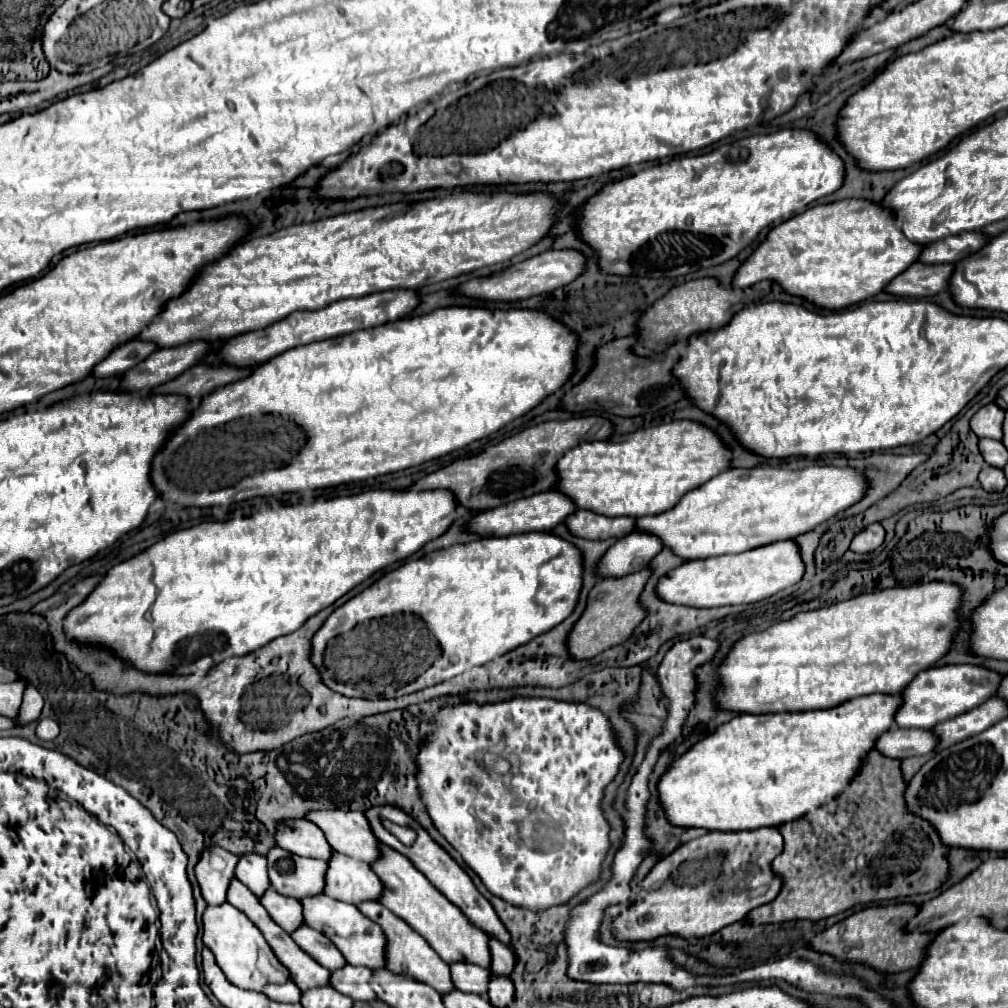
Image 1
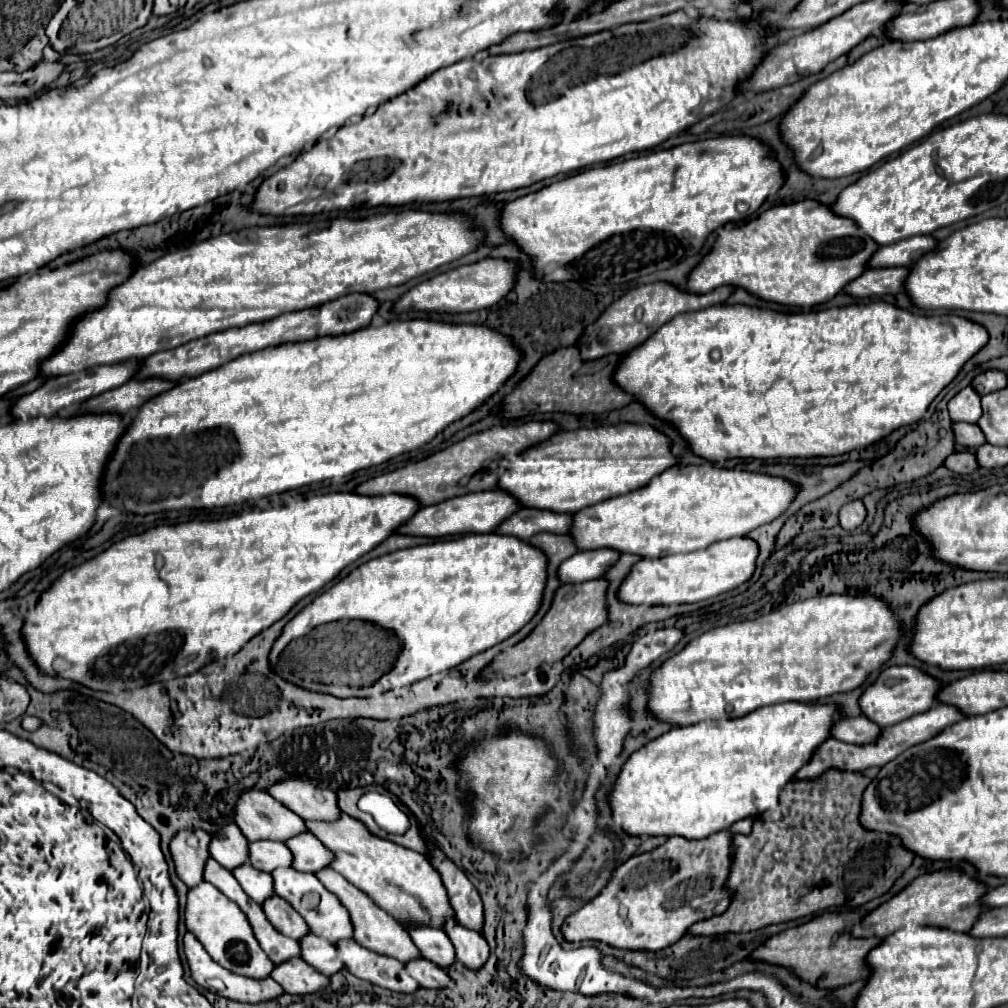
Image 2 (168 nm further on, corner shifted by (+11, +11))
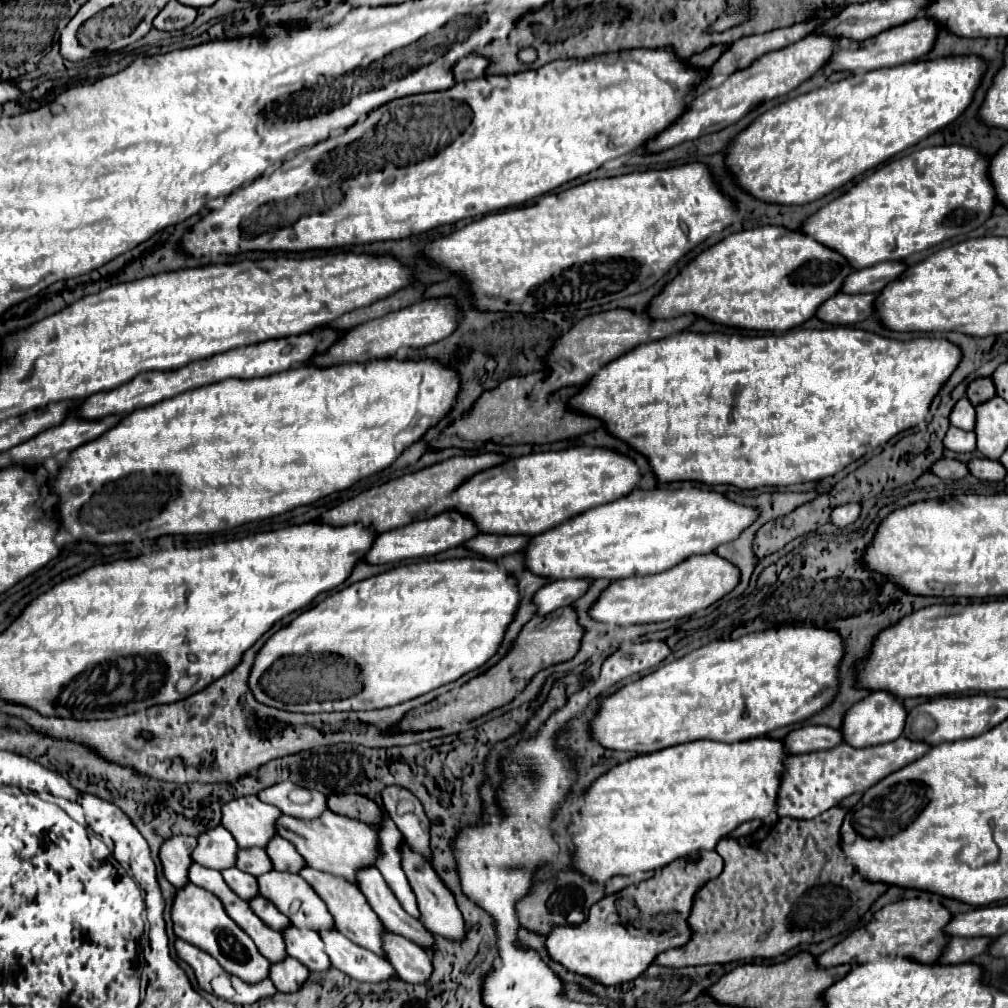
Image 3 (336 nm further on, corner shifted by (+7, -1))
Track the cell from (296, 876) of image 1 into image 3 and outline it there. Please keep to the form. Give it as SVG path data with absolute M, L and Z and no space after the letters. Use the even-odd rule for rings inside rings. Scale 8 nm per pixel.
M241 849L237 853L237 865L235 867L245 871L245 873L251 873L255 877L273 871L273 865L271 865L265 849Z

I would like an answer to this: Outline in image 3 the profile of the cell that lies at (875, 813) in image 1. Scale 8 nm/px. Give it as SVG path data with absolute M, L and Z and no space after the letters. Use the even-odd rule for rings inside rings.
M845 807L827 809L813 821L793 821L791 817L781 817L769 837L755 847L743 847L733 837L721 839L715 851L723 857L725 869L695 895L695 905L689 917L689 925L695 931L693 939L683 947L661 953L655 963L665 967L687 967L703 963L729 963L751 957L771 959L787 953L799 943L819 943L853 929L889 885L855 879L853 865L841 849L841 823L847 811L849 809Z

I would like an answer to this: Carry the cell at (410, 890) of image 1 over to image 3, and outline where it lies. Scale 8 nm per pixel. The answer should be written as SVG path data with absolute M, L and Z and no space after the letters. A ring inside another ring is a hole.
M325 811L319 819L313 819L313 821L301 821L301 819L281 815L277 821L277 831L281 837L285 837L297 847L297 851L303 855L309 867L323 873L333 873L337 877L345 877L355 885L359 885L357 871L373 867L377 857L381 855L379 835L373 827L357 819L337 815L333 811Z

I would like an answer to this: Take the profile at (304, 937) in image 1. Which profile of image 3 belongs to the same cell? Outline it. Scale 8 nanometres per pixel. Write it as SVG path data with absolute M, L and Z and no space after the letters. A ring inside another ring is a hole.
M259 895L259 897L251 899L249 905L251 905L251 909L255 911L255 915L257 915L265 925L269 925L271 929L283 933L283 931L289 927L289 919L283 917L283 913L281 913L271 901L267 901L265 897Z

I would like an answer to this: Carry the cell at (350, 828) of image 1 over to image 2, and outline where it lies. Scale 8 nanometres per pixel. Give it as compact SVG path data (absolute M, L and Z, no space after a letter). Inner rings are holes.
M279 779L275 781L267 793L297 813L301 819L317 819L317 821L333 821L337 819L337 795L319 787L311 781L303 779Z

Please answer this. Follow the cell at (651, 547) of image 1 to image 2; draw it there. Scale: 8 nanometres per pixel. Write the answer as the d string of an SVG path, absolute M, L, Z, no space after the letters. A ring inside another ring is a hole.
M613 549L579 551L559 565L557 575L561 583L571 583L571 585L599 579L617 559L619 559L619 553Z

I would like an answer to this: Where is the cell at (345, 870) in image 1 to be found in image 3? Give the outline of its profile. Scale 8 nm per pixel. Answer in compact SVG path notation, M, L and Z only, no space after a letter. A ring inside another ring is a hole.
M273 837L265 851L271 857L273 867L277 871L299 873L305 867L305 859L297 853L295 845L291 845L291 841L285 841L283 837Z

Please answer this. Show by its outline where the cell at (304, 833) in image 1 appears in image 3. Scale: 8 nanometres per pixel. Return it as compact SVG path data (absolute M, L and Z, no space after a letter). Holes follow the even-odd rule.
M255 795L233 799L221 811L221 825L235 837L241 849L265 847L279 835L277 817L281 817L281 811L275 805L259 801Z

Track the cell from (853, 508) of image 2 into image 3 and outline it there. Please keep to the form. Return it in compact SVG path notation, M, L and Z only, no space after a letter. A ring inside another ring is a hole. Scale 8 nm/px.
M847 503L847 505L841 505L841 507L837 507L833 511L831 521L837 527L847 527L847 525L851 525L851 523L855 523L859 519L859 513L861 513L859 503Z

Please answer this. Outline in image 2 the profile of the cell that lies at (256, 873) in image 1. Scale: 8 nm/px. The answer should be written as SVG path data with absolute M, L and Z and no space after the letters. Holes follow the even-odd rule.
M229 823L223 825L217 833L211 835L209 843L209 855L219 861L223 867L233 869L247 861L249 843L245 841L243 833L237 829L237 825Z

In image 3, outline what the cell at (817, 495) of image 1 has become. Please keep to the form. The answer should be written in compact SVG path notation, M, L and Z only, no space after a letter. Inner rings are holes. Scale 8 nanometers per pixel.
M681 487L681 489L633 489L629 497L621 497L621 501L613 501L613 505L601 505L597 509L589 509L581 513L581 517L573 517L573 521L565 521L557 529L549 529L533 537L533 541L525 549L525 559L529 571L549 577L549 579L571 579L571 577L591 577L601 579L607 577L611 581L635 577L635 575L655 575L667 571L669 567L679 565L679 561L689 559L691 555L713 553L717 545L735 541L749 525L759 519L759 507L739 505L717 491L707 491L699 487Z

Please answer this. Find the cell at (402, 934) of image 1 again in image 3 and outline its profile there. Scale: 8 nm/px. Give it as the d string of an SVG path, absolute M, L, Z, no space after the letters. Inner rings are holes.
M305 867L301 873L299 873L313 889L315 893L327 903L327 909L329 913L333 915L335 919L335 927L339 933L343 933L345 937L349 937L349 941L353 941L355 945L361 945L363 949L369 949L377 955L383 955L383 935L385 935L385 927L381 923L381 919L377 917L377 913L373 913L371 905L367 903L365 895L361 893L361 889L349 881L345 881L343 877L335 877L335 875L329 875L329 873L321 873L317 869L311 869L311 867Z

